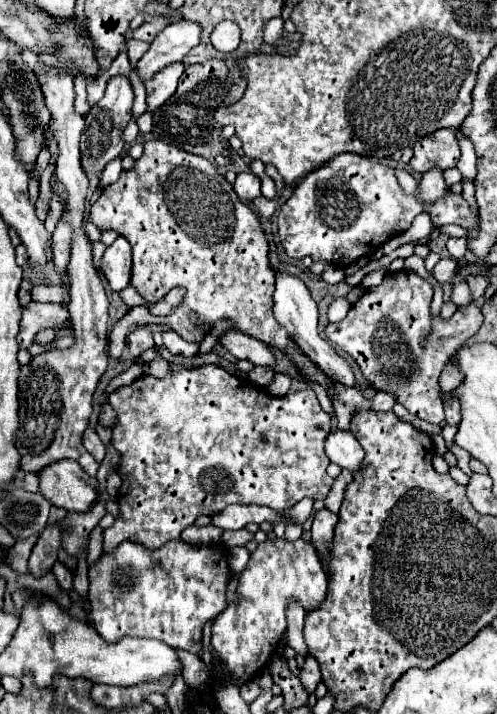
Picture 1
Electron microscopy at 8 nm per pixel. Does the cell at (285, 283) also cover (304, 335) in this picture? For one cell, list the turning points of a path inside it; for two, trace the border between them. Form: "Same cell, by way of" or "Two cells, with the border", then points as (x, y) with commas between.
Same cell, by way of (304, 309)

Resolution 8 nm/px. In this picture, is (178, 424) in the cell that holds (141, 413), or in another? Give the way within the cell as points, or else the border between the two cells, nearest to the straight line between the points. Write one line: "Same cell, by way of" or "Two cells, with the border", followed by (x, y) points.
Same cell, by way of (156, 416)

